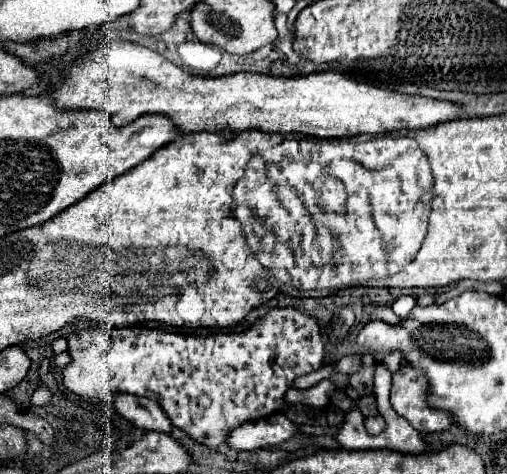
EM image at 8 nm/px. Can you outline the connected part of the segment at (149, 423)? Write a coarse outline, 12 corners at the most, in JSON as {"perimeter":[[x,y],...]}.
{"perimeter":[[117,394],[113,406],[139,428],[171,432],[155,400]]}

